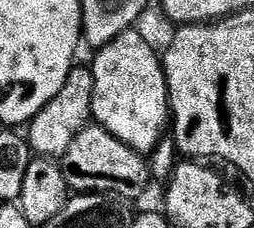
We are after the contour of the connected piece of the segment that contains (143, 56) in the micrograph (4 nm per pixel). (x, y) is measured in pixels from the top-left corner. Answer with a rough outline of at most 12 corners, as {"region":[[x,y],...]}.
{"region":[[135,28],[98,47],[91,117],[147,156],[167,74]]}

